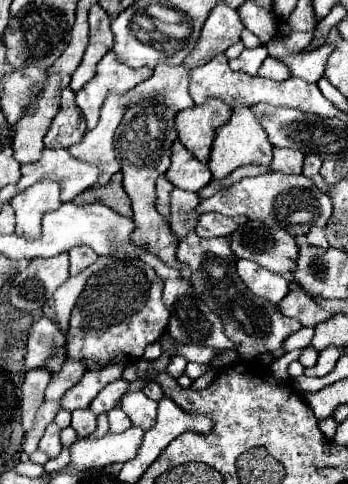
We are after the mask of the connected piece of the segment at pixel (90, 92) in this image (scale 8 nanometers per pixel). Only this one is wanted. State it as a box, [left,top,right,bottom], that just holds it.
[76,51,150,129]

